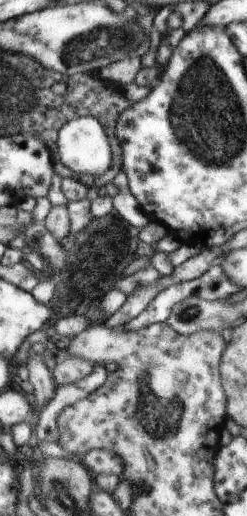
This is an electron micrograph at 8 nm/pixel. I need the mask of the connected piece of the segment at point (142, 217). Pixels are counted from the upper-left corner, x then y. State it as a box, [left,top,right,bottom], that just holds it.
[111,170,150,229]

